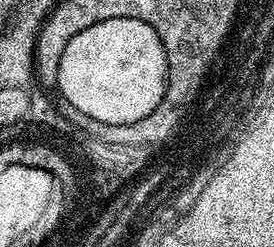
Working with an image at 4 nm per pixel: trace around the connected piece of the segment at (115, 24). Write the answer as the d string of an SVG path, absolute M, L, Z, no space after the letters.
M112 18L87 27L69 40L69 45L60 59L56 85L67 104L77 109L80 115L88 116L92 123L101 125L125 125L138 119L146 119L164 97L168 79L168 58L164 56L164 44L160 36L146 22L130 18Z

